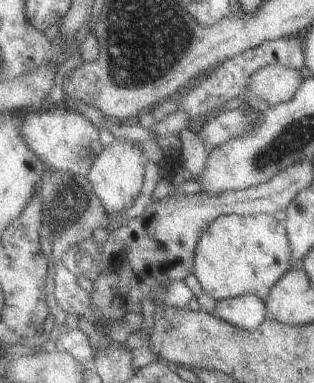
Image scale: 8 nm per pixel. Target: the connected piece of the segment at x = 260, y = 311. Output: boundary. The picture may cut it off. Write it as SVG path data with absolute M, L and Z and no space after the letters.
M244 294L218 301L217 308L213 308L212 312L239 328L257 330L268 319L267 310L266 302L261 296Z

